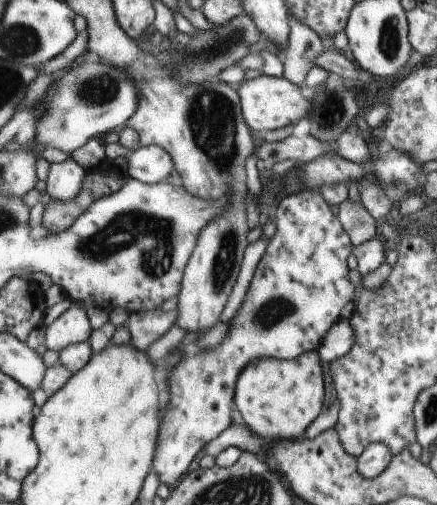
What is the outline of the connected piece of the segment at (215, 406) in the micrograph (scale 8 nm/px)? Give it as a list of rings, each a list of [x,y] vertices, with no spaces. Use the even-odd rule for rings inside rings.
[[[298,193],[285,197],[276,211],[275,231],[267,244],[266,251],[257,265],[245,300],[237,314],[230,320],[229,331],[221,345],[195,351],[177,364],[169,375],[171,399],[163,411],[161,427],[157,436],[157,449],[153,458],[152,471],[157,473],[160,483],[175,485],[185,475],[195,455],[211,439],[219,437],[237,417],[234,409],[235,381],[239,373],[251,363],[267,357],[295,359],[305,351],[313,351],[327,332],[341,318],[341,310],[354,301],[356,287],[349,280],[347,259],[353,251],[347,231],[320,193]]]

